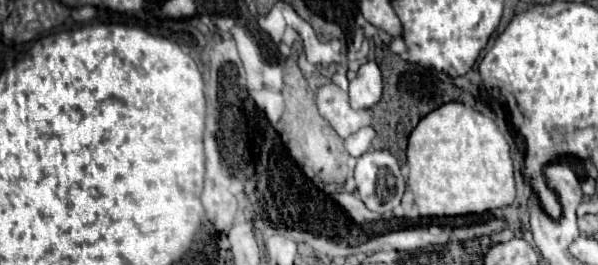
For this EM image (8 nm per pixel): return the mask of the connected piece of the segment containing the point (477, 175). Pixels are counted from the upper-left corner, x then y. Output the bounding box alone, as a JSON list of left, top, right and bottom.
[407,101,515,217]

